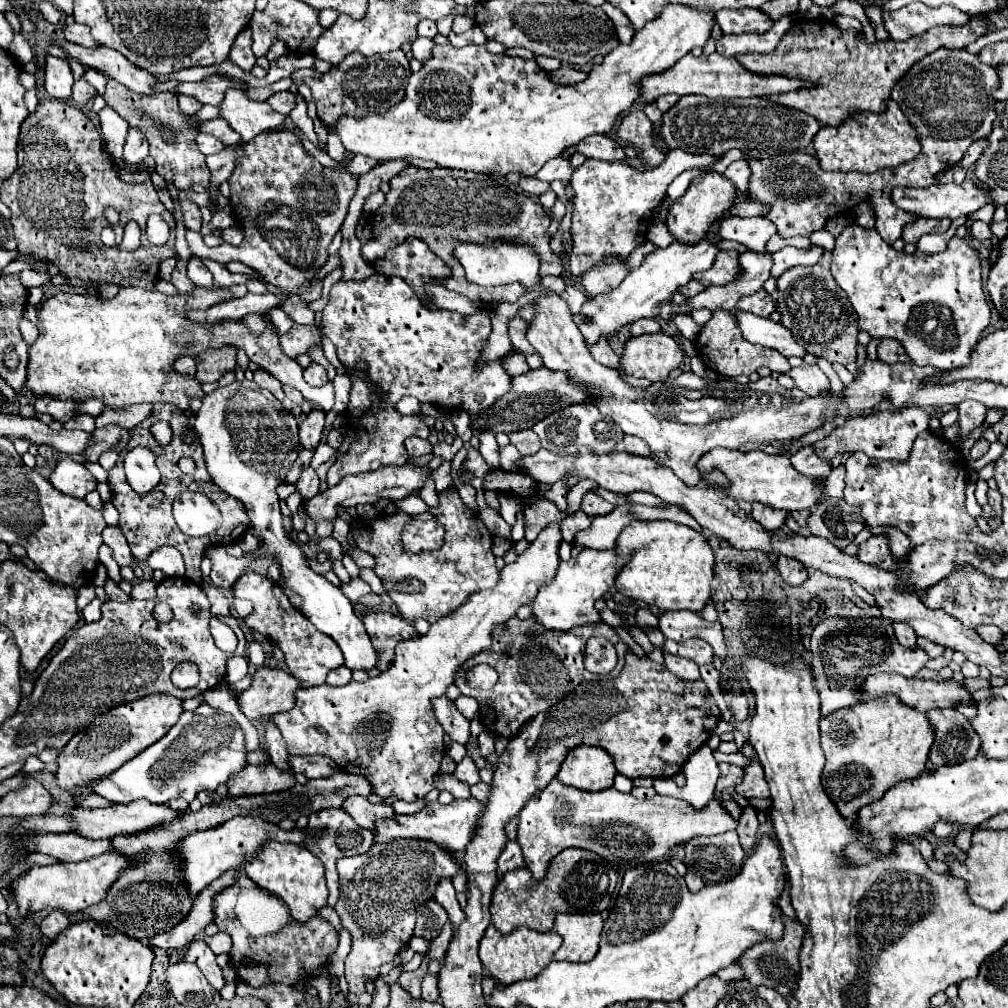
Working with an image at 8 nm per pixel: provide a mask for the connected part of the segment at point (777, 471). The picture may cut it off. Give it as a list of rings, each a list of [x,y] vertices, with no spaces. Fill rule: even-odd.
[[[715,448],[697,462],[697,470],[701,470],[701,474],[707,474],[711,470],[721,470],[725,478],[729,478],[729,486],[725,494],[729,498],[743,500],[749,504],[759,502],[769,508],[783,508],[793,512],[793,510],[813,508],[823,496],[823,484],[817,488],[815,478],[797,474],[797,470],[793,470],[787,456],[771,456],[771,454],[765,454],[763,450],[739,452],[729,448]]]

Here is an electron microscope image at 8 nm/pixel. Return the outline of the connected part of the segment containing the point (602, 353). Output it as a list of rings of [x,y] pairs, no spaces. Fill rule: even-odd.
[[[601,342],[601,344],[595,344],[595,346],[589,346],[589,350],[591,350],[593,358],[595,358],[597,362],[605,364],[605,366],[611,366],[611,368],[615,368],[615,364],[619,362],[619,358],[617,358],[617,356],[615,356],[615,352],[611,350],[611,346],[607,346],[605,342]]]

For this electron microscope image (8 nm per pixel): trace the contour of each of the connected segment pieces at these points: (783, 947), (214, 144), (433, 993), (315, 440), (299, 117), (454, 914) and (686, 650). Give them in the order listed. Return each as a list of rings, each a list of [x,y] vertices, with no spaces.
[[[781,916],[783,920],[783,938],[779,938],[777,942],[757,942],[757,946],[751,946],[749,950],[745,950],[745,954],[741,954],[741,958],[737,960],[737,964],[743,970],[743,980],[749,980],[749,984],[755,986],[769,986],[773,990],[777,990],[779,994],[787,996],[791,992],[797,990],[797,982],[799,982],[799,950],[803,944],[803,934],[805,934],[805,926],[789,916]]]
[[[203,132],[197,134],[197,146],[199,146],[199,150],[201,150],[205,156],[215,154],[215,152],[221,152],[221,150],[225,148],[215,136],[209,136],[209,134],[203,134]]]
[[[427,974],[423,980],[423,1000],[437,1002],[439,1000],[439,988],[437,988],[439,976],[437,974]]]
[[[313,409],[305,420],[299,422],[299,442],[303,448],[315,448],[321,442],[326,412]]]
[[[297,94],[297,106],[295,106],[295,110],[293,110],[289,116],[291,116],[293,124],[305,132],[305,136],[307,136],[307,138],[313,142],[313,146],[315,146],[317,150],[325,152],[325,148],[319,144],[319,136],[315,134],[315,128],[313,128],[313,120],[309,118],[307,114],[307,104],[305,104],[305,100],[303,100],[299,94]]]
[[[441,878],[441,882],[437,882],[437,890],[435,890],[435,900],[447,910],[449,920],[453,922],[453,926],[457,928],[461,924],[461,920],[465,918],[457,898],[455,898],[455,888],[451,884],[449,878]]]
[[[665,640],[663,650],[669,654],[675,654],[675,656],[689,658],[689,660],[697,662],[699,666],[713,662],[713,648],[703,640],[681,640],[681,642]]]

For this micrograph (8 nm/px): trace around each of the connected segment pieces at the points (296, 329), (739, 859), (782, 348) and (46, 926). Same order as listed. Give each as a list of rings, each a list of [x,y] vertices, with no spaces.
[[[293,324],[289,332],[281,336],[281,348],[289,358],[297,358],[299,354],[305,354],[311,344],[319,344],[321,338],[317,338],[319,326],[299,326]]]
[[[735,832],[699,836],[685,844],[685,864],[707,884],[727,882],[741,872],[745,852]]]
[[[735,310],[731,314],[733,314],[733,320],[737,322],[743,338],[749,340],[751,344],[773,348],[773,350],[781,352],[785,358],[805,356],[805,348],[795,342],[795,338],[789,334],[789,330],[785,326],[773,322],[771,318],[749,314],[743,310]]]
[[[53,910],[41,924],[39,924],[39,930],[41,930],[41,934],[43,936],[47,936],[47,938],[57,938],[67,926],[69,926],[71,922],[69,922],[69,918],[67,918],[67,914],[63,912],[63,910]]]

